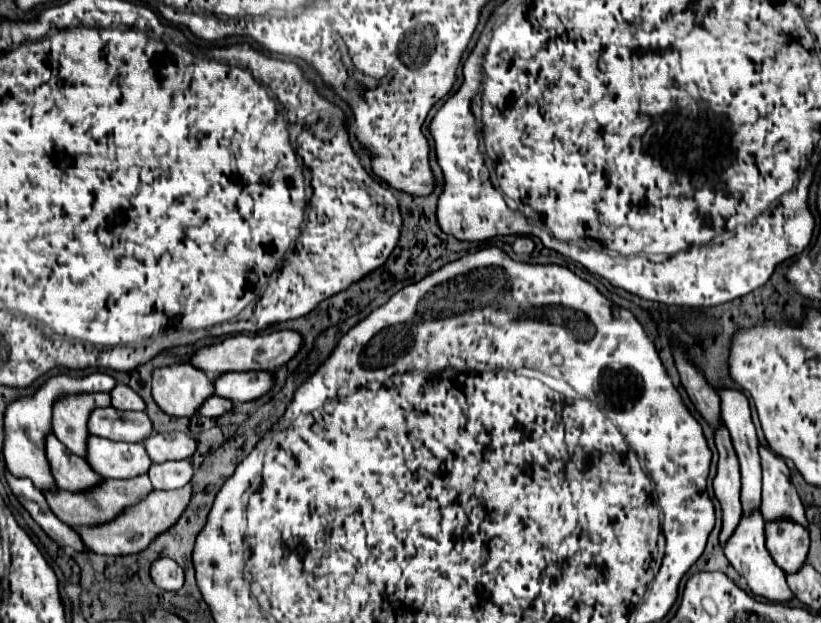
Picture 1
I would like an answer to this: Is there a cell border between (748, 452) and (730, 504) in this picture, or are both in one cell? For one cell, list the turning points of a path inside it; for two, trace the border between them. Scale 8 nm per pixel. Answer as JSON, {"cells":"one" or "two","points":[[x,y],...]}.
{"cells":"two","points":[[723,426],[729,431],[733,448],[735,448],[740,462],[740,479],[742,484],[740,499],[744,515]]}

